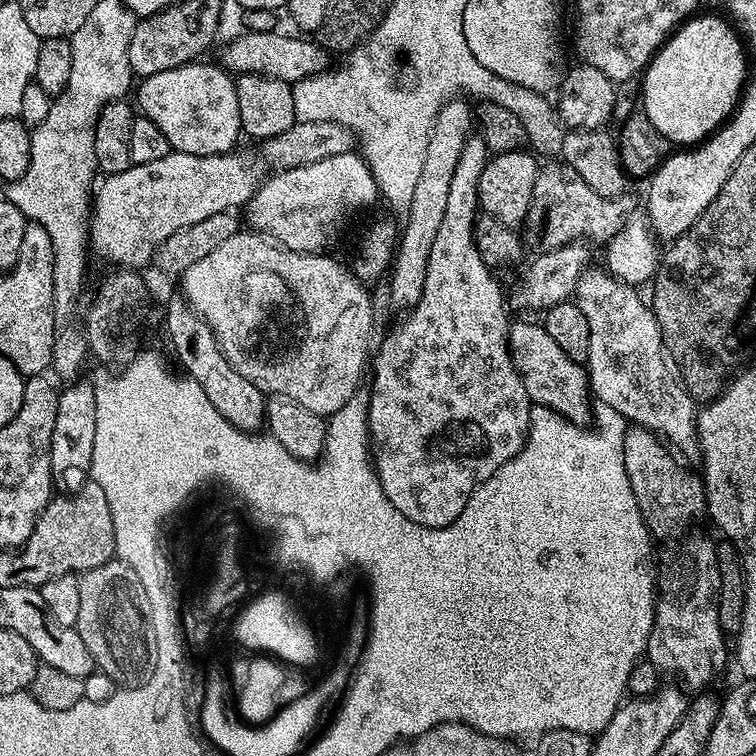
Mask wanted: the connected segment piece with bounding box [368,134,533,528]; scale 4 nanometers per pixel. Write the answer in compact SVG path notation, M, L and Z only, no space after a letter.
M483 135L469 136L466 146L462 150L462 158L458 158L458 167L455 168L454 179L450 182L450 195L446 198L446 211L438 226L438 234L434 237L434 246L430 249L430 266L426 266L426 286L422 286L422 298L418 298L414 307L407 309L405 316L408 317L381 344L379 341L374 352L374 359L370 364L372 397L368 403L368 434L375 444L376 476L380 480L386 498L390 498L390 502L394 502L394 510L406 514L406 518L410 518L410 522L423 528L450 526L450 522L454 522L458 518L458 514L462 514L470 494L474 494L474 490L478 486L482 486L482 482L486 482L486 478L490 478L490 474L494 474L503 464L510 462L510 458L519 454L524 449L524 441L528 438L530 410L533 403L526 394L526 386L514 366L512 355L508 349L510 319L508 320L508 312L504 309L506 296L505 293L504 296L500 293L500 284L492 277L493 269L484 261L476 245L476 218L481 211L480 179L482 170L488 165L489 159L490 149Z

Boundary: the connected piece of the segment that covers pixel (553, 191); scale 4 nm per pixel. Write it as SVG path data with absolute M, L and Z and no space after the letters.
M550 160L541 165L536 175L522 236L525 245L536 252L549 252L583 240L606 244L624 229L637 211L635 208L636 200L630 192L620 196L597 194L572 166L562 160Z

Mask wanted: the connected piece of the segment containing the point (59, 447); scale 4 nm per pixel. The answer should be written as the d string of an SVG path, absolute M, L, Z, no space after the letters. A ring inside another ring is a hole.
M84 378L59 389L58 414L54 418L54 435L50 437L50 466L57 489L71 494L88 483L94 458L94 429L98 426L96 390Z

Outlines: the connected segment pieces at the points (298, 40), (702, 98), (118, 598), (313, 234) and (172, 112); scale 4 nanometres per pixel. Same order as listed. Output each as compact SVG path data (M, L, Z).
M280 30L266 33L245 31L227 45L224 52L223 67L232 74L253 72L259 76L269 76L284 80L290 85L297 84L302 78L317 76L329 67L330 52L312 40L300 36L283 36Z
M693 15L665 40L663 48L653 56L652 63L642 76L642 81L644 80L642 110L648 115L650 122L658 126L660 133L676 146L692 146L711 136L732 115L746 87L746 75L744 76L746 48L737 29L720 16L700 15Z
M113 558L102 566L94 566L94 570L79 573L78 586L78 622L75 630L86 642L86 650L90 650L93 665L113 680L116 686L139 686L145 684L154 670L156 647L154 634L150 626L150 602L146 602L146 590L142 580L126 562Z
M351 151L337 154L332 158L322 158L322 162L310 162L310 166L286 168L272 174L265 179L256 192L248 199L246 213L248 212L249 229L255 230L275 243L294 250L295 252L319 252L340 232L340 227L351 218L355 212L368 208L378 200L376 179L363 155Z
M204 63L183 64L174 70L143 77L134 92L135 103L139 115L150 118L166 134L166 142L170 142L173 152L223 156L235 149L232 147L236 139L242 136L236 81L223 67Z

